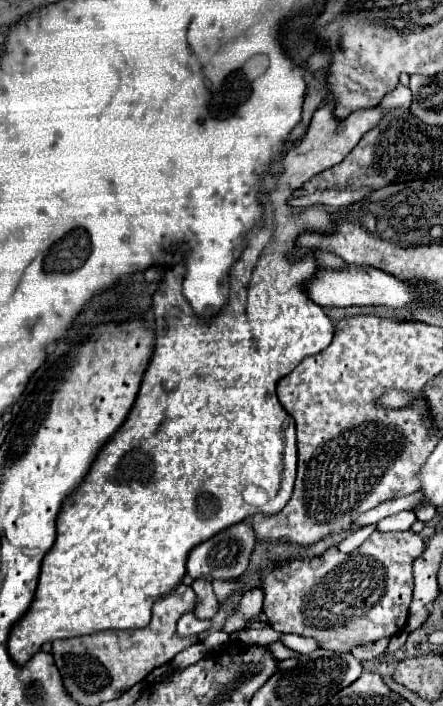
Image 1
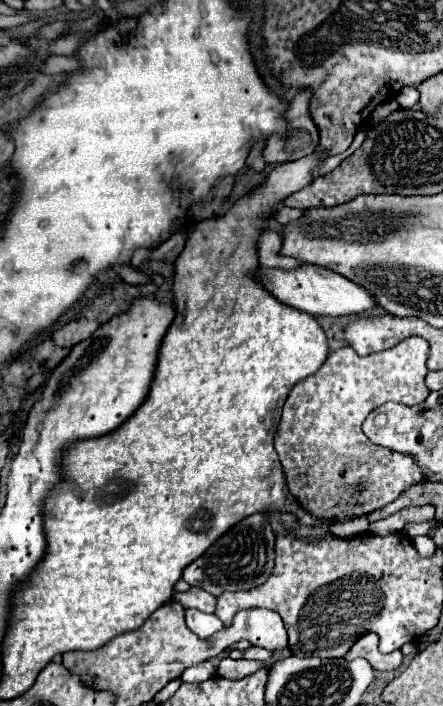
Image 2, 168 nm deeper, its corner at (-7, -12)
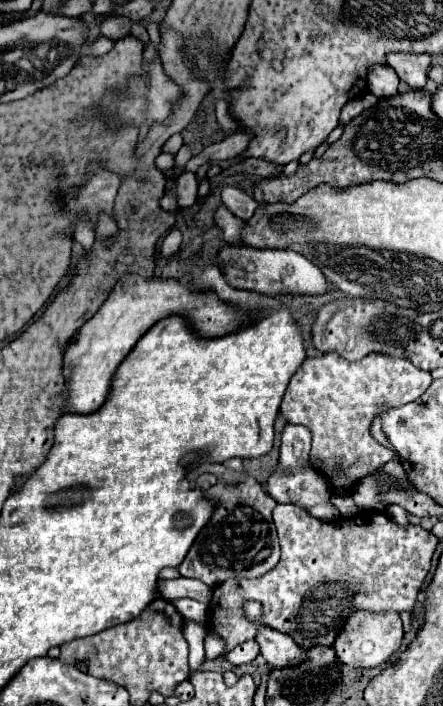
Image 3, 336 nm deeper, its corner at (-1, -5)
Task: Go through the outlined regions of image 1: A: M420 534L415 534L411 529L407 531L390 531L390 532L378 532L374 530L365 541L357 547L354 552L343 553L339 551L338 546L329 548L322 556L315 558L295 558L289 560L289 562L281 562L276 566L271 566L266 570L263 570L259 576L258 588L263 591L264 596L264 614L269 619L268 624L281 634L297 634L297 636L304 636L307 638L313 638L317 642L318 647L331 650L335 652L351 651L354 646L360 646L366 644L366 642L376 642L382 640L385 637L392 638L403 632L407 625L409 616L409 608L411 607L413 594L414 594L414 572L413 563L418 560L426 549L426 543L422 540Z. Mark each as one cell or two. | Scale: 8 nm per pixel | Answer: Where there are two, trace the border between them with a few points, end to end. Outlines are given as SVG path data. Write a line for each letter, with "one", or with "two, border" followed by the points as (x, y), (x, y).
A: one

